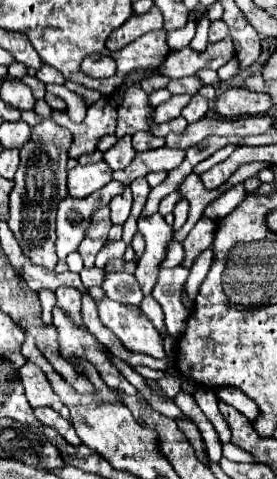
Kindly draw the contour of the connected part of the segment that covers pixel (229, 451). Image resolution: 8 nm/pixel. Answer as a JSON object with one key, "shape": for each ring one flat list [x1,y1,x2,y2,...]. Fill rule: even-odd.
{"shape":[[221,443,221,447,223,447,223,457,225,459,229,459,229,461,255,461,253,457,249,457,245,451,241,451,237,445,233,445,233,443]]}

